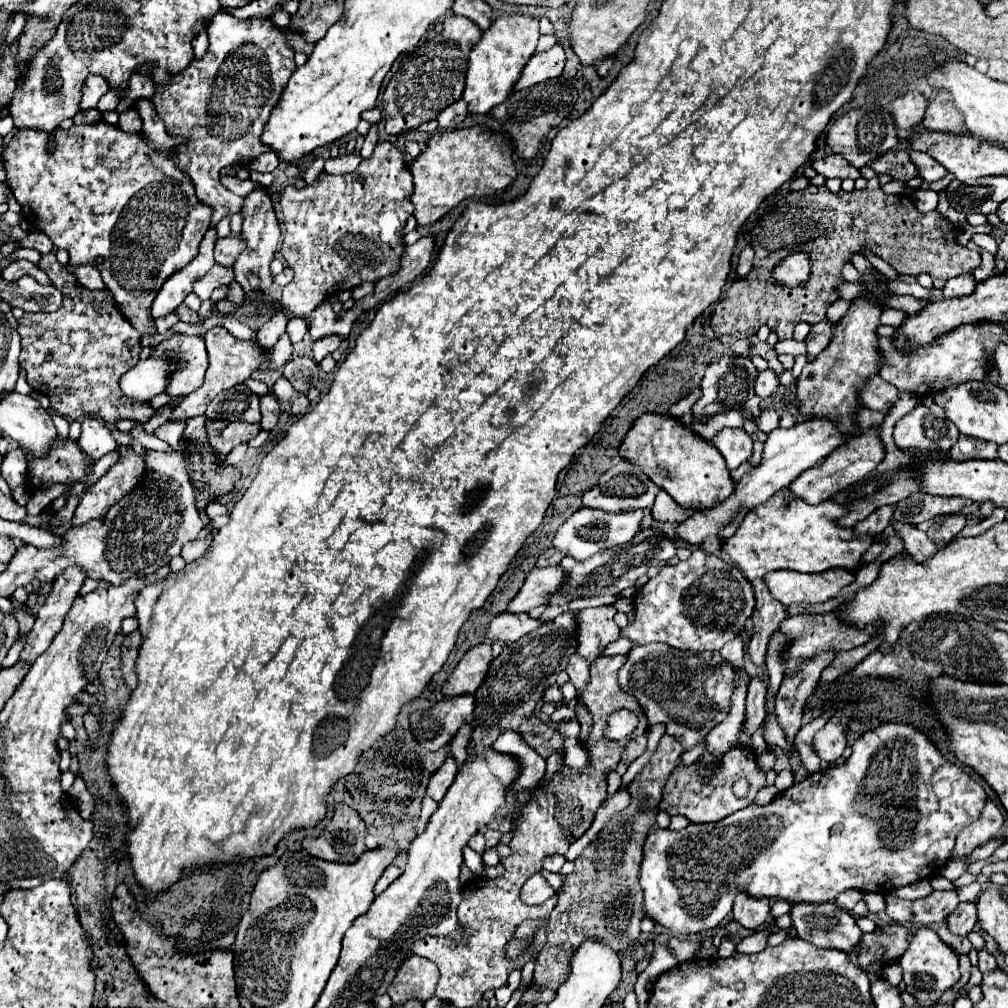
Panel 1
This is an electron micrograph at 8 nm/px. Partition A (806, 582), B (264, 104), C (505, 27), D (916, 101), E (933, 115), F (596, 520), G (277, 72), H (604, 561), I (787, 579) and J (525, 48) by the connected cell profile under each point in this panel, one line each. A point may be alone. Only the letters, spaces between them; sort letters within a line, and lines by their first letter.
A I
B G
C J
D
E
F
H

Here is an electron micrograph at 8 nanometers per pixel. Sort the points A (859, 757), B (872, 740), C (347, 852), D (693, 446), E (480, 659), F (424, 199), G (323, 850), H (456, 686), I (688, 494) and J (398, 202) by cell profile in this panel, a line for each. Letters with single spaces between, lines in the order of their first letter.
A B
C G
D I
E H
F
J

